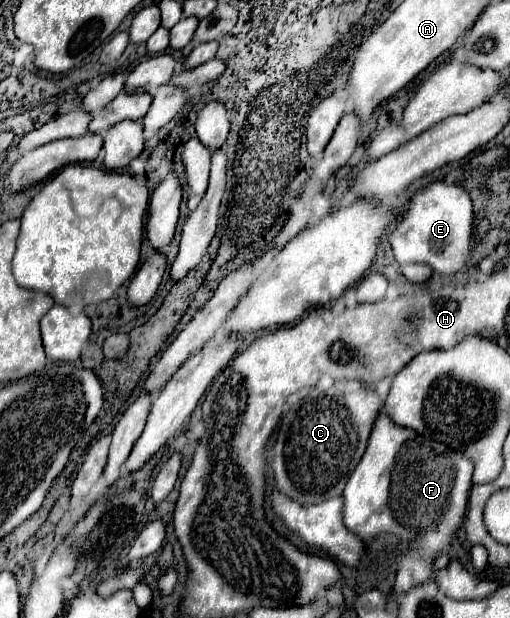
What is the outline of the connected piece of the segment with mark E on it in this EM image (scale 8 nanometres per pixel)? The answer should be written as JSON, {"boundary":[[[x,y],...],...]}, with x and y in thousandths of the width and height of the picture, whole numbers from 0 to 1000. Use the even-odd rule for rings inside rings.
{"boundary":[[[857,293],[814,312],[794,351],[767,374],[767,400],[782,429],[833,426],[853,442],[880,448],[904,439],[916,413],[924,413],[927,367],[927,332],[916,309]]]}

